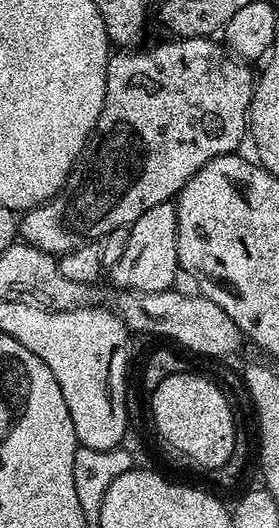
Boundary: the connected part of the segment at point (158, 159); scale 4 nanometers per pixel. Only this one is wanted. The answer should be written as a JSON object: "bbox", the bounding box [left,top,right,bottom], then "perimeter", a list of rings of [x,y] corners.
{"bbox":[18,38,254,256],"perimeter":[[[215,38],[207,39],[180,39],[179,41],[168,41],[172,43],[160,43],[157,47],[152,47],[149,51],[145,49],[120,49],[115,52],[108,60],[108,72],[106,73],[106,97],[102,105],[102,113],[98,117],[96,127],[88,137],[88,144],[84,147],[84,152],[76,161],[76,166],[68,179],[64,182],[64,187],[53,198],[49,199],[43,207],[31,207],[30,210],[23,212],[22,218],[18,223],[18,235],[23,242],[29,243],[32,247],[37,247],[42,251],[47,251],[49,255],[61,256],[78,249],[89,241],[100,241],[104,235],[111,230],[119,227],[131,228],[132,224],[146,213],[146,209],[154,209],[154,205],[175,200],[180,191],[214,157],[231,155],[239,152],[240,142],[245,142],[246,132],[249,130],[248,107],[252,104],[252,89],[254,86],[254,71],[247,62],[233,57],[219,42],[216,44]]]}

